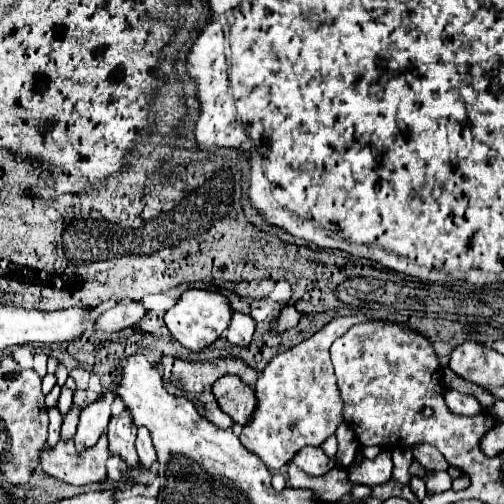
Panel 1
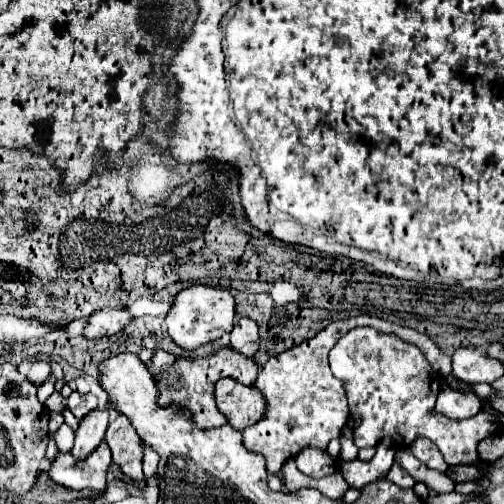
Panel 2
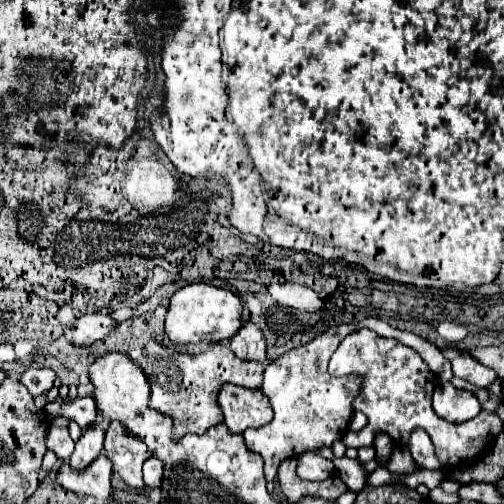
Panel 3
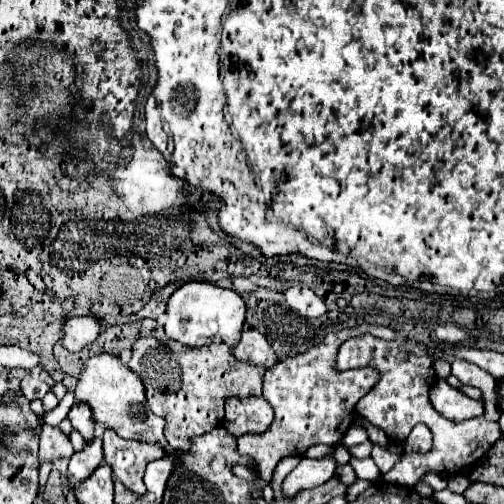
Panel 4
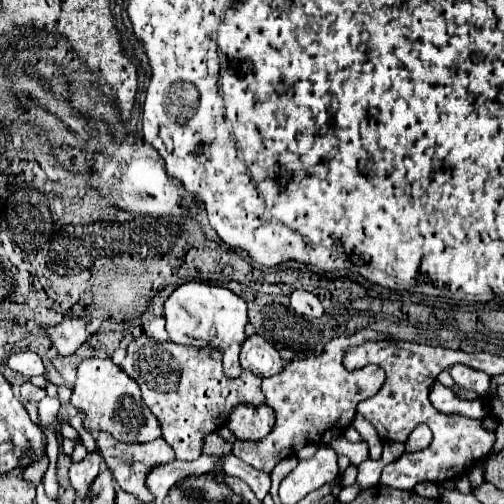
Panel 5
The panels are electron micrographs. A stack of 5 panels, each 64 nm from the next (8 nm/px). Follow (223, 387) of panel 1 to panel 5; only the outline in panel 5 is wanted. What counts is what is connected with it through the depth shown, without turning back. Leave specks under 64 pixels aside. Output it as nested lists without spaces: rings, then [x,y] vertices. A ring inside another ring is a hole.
[[[242,404],[230,414],[228,428],[236,434],[238,440],[256,442],[256,440],[268,436],[268,432],[272,432],[274,422],[276,422],[276,418],[274,418],[274,412],[270,406]]]

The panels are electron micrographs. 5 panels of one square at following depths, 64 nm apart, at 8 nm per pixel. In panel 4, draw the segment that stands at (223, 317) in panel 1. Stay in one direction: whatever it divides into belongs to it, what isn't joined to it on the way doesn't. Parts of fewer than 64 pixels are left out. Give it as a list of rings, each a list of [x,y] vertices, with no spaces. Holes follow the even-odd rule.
[[[208,282],[182,284],[166,304],[166,336],[188,346],[188,342],[224,342],[234,348],[246,320],[246,304],[240,294]]]

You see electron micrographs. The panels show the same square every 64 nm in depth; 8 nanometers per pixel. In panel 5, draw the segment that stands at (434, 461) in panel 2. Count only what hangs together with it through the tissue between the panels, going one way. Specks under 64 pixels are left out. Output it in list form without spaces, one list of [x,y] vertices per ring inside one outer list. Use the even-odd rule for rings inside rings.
[[[420,424],[408,438],[406,442],[406,452],[416,452],[422,448],[428,448],[428,444],[432,442],[432,432],[426,424]]]

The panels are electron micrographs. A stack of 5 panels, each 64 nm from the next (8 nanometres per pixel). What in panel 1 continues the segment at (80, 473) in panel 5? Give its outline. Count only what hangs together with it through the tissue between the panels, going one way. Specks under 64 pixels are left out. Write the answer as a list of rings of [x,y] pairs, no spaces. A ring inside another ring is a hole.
[[[106,392],[98,402],[90,404],[80,412],[80,422],[78,422],[78,432],[74,436],[74,446],[78,452],[90,448],[92,444],[98,442],[102,432],[108,426],[110,420],[110,404],[114,400],[112,392]]]

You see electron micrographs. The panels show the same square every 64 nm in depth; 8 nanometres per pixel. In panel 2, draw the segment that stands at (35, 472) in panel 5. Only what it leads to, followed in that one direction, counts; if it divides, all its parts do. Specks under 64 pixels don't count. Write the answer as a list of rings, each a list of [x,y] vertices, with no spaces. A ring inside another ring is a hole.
[[[60,426],[60,430],[54,432],[54,442],[58,446],[60,452],[70,452],[72,450],[72,444],[74,444],[74,432],[70,426]]]

